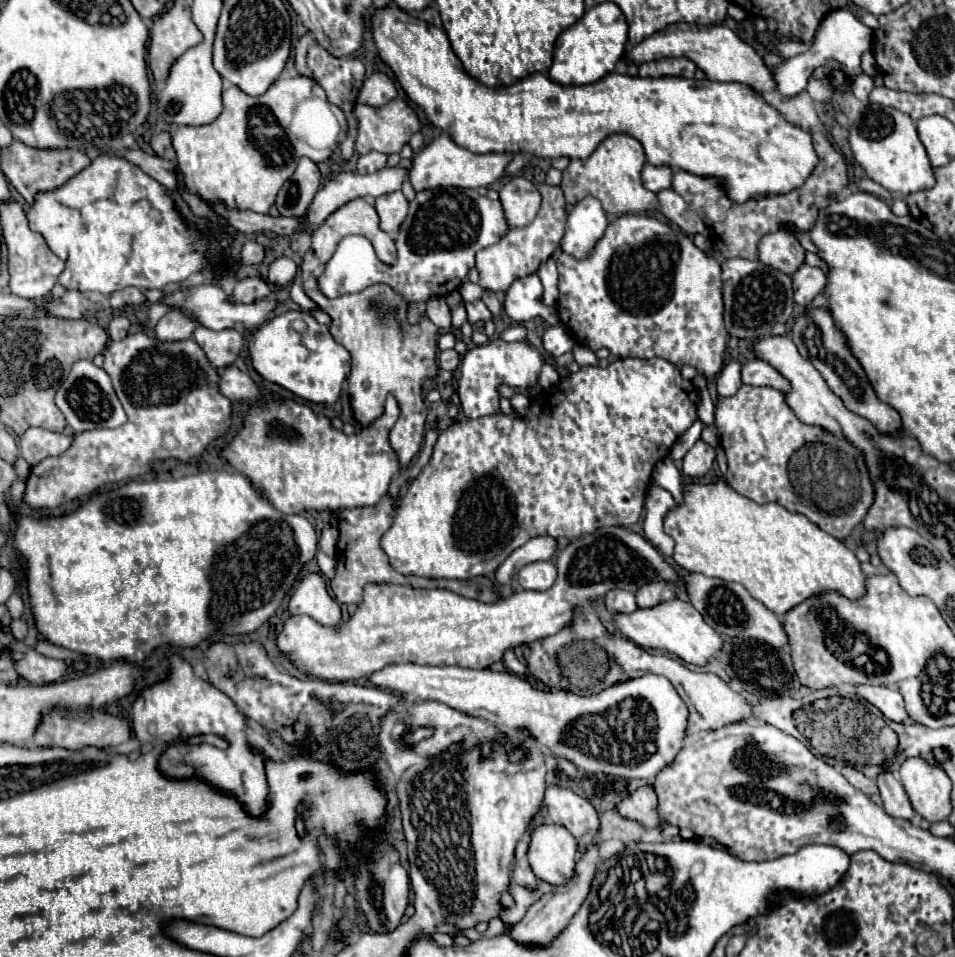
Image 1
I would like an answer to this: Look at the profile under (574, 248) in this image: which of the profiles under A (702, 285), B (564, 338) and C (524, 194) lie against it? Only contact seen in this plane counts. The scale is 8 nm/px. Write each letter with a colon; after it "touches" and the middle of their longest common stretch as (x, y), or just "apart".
A: touches (591, 248)
B: apart
C: apart

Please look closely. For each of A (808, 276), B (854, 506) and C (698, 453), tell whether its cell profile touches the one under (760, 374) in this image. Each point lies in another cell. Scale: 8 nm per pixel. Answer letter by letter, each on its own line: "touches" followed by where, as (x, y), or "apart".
A: apart
B: touches (764, 385)
C: apart

